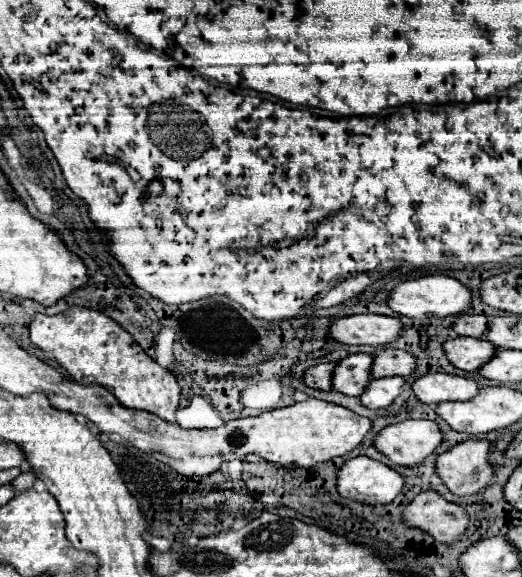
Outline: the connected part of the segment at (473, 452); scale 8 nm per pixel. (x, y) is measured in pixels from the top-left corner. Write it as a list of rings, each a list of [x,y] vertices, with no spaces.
[[[470,438],[440,454],[436,470],[454,494],[470,496],[492,484],[494,466],[490,464],[490,452],[492,442]]]

